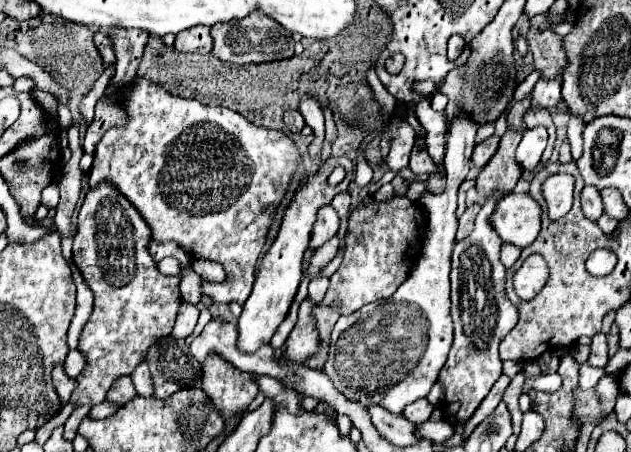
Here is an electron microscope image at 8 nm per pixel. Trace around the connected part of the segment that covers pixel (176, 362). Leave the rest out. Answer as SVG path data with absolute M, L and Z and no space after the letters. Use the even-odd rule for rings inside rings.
M161 338L143 356L143 362L151 370L155 398L167 398L181 388L201 384L201 362L191 356L183 338Z

